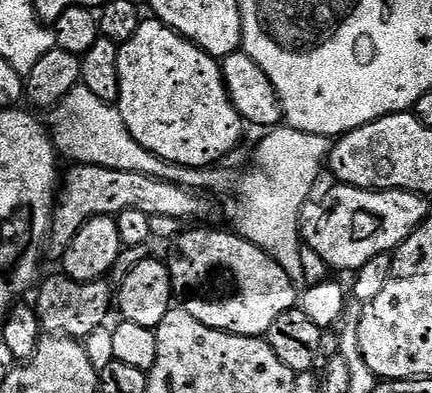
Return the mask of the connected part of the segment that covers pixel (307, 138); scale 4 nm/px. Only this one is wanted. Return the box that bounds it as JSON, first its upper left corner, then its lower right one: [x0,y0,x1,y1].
[47,84,334,285]

